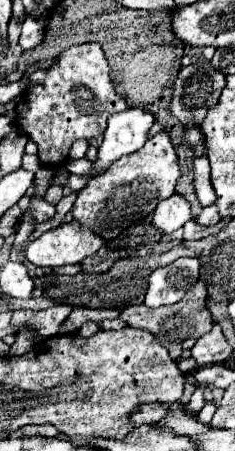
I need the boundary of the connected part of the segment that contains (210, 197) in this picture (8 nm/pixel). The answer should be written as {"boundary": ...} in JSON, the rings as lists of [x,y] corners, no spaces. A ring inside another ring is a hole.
{"boundary":[[[195,156],[195,160],[193,160],[193,184],[195,184],[195,192],[197,192],[201,206],[209,206],[215,202],[213,186],[209,182],[209,160],[207,160],[207,156]]]}

